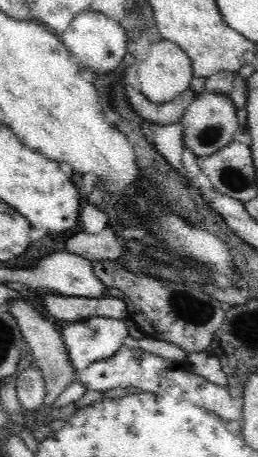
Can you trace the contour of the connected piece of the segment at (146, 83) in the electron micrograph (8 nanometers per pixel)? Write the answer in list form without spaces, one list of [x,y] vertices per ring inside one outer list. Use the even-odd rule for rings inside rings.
[[[161,40],[153,43],[148,51],[146,59],[138,67],[140,90],[152,103],[166,103],[182,93],[185,93],[195,77],[190,56],[174,42]]]

